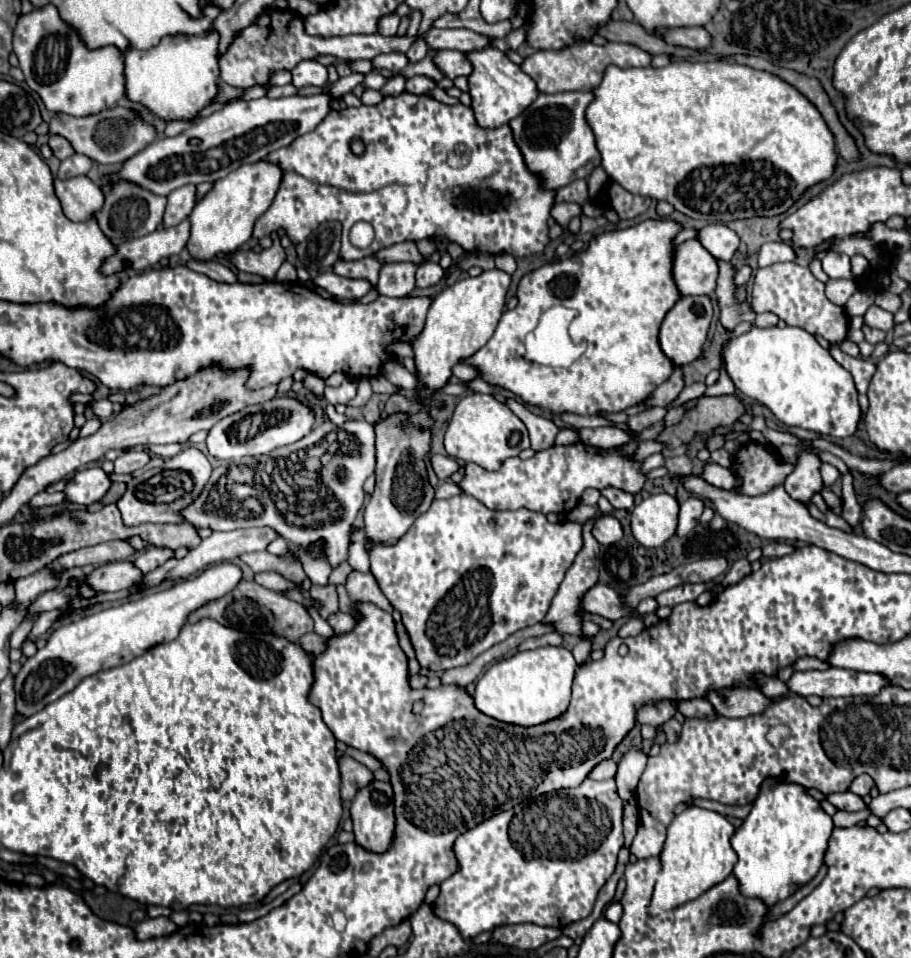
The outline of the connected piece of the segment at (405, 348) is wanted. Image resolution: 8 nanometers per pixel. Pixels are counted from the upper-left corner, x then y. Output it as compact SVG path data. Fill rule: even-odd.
M391 342L391 344L387 345L387 352L401 358L414 358L414 352L411 345L405 342Z

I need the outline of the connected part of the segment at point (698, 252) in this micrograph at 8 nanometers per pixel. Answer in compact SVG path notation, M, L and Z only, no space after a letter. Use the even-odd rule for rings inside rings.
M697 238L687 240L675 248L673 276L683 296L689 294L711 296L717 286L717 274L719 274L717 258L713 258Z

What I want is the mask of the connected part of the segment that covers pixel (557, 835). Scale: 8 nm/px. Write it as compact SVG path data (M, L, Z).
M587 778L579 788L553 792L541 796L539 802L527 804L527 816L523 812L525 808L519 810L515 842L509 838L509 824L515 810L499 812L455 840L453 850L459 860L459 872L441 882L441 894L435 900L433 910L439 918L455 924L465 940L505 924L531 922L537 926L563 928L583 920L591 914L599 890L615 870L617 852L623 846L623 800L617 796L615 780L595 782Z

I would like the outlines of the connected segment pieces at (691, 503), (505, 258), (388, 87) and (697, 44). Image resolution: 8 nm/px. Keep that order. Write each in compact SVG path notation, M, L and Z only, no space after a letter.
M689 496L683 504L681 504L681 510L679 510L679 522L677 522L677 536L687 536L693 528L695 528L695 524L697 524L697 520L699 520L699 516L701 516L701 512L703 512L703 500L701 498L695 498L695 496Z
M497 254L495 256L495 266L507 274L515 272L515 258L511 254Z
M397 74L397 76L393 76L393 78L381 88L381 94L383 94L383 96L397 96L397 94L401 94L403 90L405 90L405 76Z
M675 28L675 30L663 30L663 38L669 44L677 46L689 46L689 48L709 48L711 46L711 34L705 28Z

